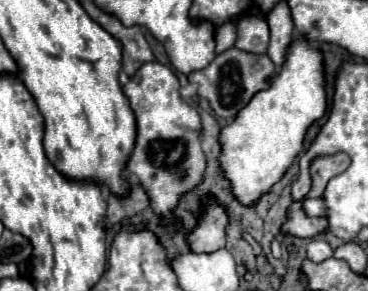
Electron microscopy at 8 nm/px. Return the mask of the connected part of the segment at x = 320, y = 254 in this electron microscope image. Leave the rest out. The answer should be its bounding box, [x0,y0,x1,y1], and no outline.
[307,240,333,262]

